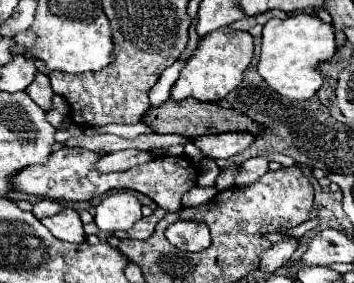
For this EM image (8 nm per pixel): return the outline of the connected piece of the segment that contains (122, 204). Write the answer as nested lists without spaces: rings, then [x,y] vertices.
[[[114,192],[96,206],[94,222],[102,232],[130,230],[142,218],[140,202],[130,192]]]

